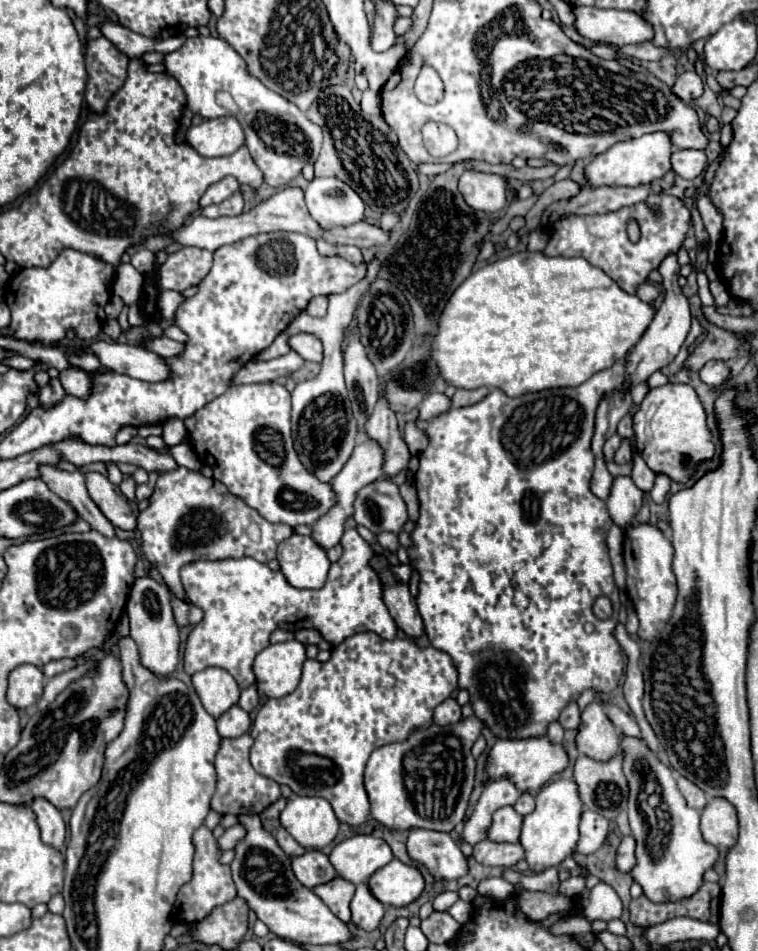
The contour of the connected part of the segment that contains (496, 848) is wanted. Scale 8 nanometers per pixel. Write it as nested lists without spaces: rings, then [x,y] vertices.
[[[485,838],[473,846],[473,858],[485,866],[511,868],[523,860],[523,848],[521,844],[499,844]]]

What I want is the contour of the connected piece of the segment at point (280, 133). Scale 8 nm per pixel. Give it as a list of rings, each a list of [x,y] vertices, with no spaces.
[[[195,36],[177,50],[165,56],[167,72],[183,86],[187,108],[203,118],[233,116],[245,132],[245,146],[251,152],[257,168],[263,172],[271,188],[281,188],[293,182],[305,164],[315,164],[323,144],[323,130],[311,124],[287,98],[271,92],[261,80],[247,72],[245,60],[223,38]]]

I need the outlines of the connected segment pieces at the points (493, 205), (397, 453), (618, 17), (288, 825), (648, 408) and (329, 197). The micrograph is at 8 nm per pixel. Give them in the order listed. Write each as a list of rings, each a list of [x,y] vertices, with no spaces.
[[[465,170],[459,178],[459,192],[471,208],[487,214],[499,212],[507,206],[507,184],[505,178],[497,174]]]
[[[379,400],[373,414],[365,422],[365,436],[375,440],[383,448],[383,476],[393,478],[409,464],[409,448],[399,432],[395,412],[387,406],[385,400]]]
[[[575,8],[577,32],[597,44],[625,46],[643,44],[653,40],[653,28],[643,14],[625,10],[601,10],[601,8]]]
[[[295,796],[281,812],[281,826],[307,850],[327,846],[339,828],[339,820],[325,798]]]
[[[665,384],[653,388],[641,402],[641,410],[633,418],[637,448],[641,458],[655,474],[665,474],[673,482],[685,484],[697,466],[715,456],[711,430],[707,428],[707,412],[689,384]]]
[[[315,178],[305,190],[309,214],[323,226],[349,226],[365,218],[363,200],[337,178]]]

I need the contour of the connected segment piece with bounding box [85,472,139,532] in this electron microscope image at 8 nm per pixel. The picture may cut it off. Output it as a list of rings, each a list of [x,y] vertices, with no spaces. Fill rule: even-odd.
[[[89,472],[87,476],[87,488],[89,496],[97,504],[97,508],[103,512],[103,516],[121,530],[133,532],[137,528],[137,516],[139,516],[139,506],[137,502],[129,502],[121,490],[107,480],[107,476]]]

